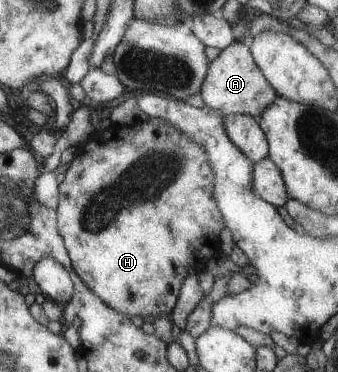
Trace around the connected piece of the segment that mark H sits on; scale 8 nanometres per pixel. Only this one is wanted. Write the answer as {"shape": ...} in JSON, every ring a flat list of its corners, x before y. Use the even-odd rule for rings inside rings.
{"shape":[[162,118,95,131,69,163,56,211,58,231,75,272,107,306,128,317,168,317,185,277,192,274,199,260,224,255,219,233,226,222,214,197,214,172,206,152]]}

